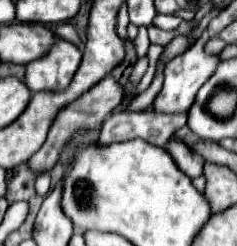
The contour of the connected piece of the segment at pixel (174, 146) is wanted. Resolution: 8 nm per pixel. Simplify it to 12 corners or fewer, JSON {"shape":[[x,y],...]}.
{"shape":[[186,143],[166,145],[172,159],[188,177],[204,171],[204,159]]}

